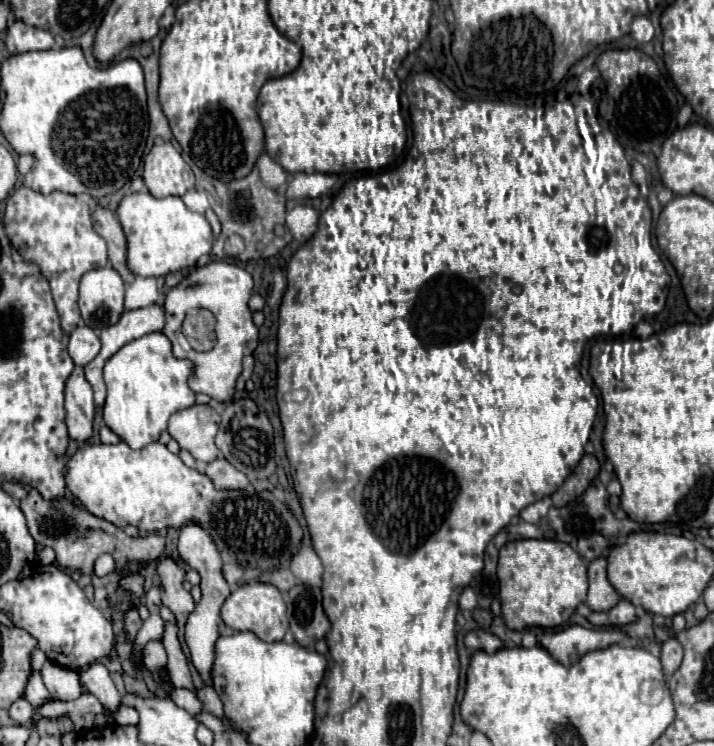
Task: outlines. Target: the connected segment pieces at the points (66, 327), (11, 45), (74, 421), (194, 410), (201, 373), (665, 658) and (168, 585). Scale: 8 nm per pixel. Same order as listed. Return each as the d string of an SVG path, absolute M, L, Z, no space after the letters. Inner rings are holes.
M20 186L6 202L4 228L22 260L36 264L42 276L50 282L54 304L62 320L62 330L66 336L70 336L80 322L78 282L82 274L108 264L106 242L92 226L92 208L74 194L52 192L44 196Z
M14 20L6 30L6 48L10 54L24 54L30 50L50 50L54 48L54 36L48 30L40 30Z
M76 366L66 380L66 424L70 438L84 442L92 436L92 420L94 420L94 400L92 388L84 378L82 366Z
M208 404L192 406L170 416L168 434L198 462L208 464L218 458L218 448L214 444L218 420L218 412Z
M210 262L206 266L196 266L188 270L188 276L184 276L178 286L174 286L166 294L164 310L166 310L166 324L164 334L174 346L176 358L190 358L194 362L194 376L188 380L188 386L196 394L206 394L216 402L230 402L234 396L236 380L242 372L242 358L248 350L248 346L258 346L258 328L252 322L252 312L248 308L248 300L252 296L254 280L252 276L240 268L234 262ZM192 308L206 308L218 318L218 342L210 352L184 352L178 344L178 332L182 326L182 320L186 316L186 310Z
M666 640L662 644L662 654L660 654L660 660L662 660L662 668L664 668L664 674L670 676L674 674L680 664L682 664L682 648L680 648L680 642L678 640Z
M166 556L158 562L158 578L160 578L160 592L162 592L162 604L168 606L178 622L178 638L180 644L184 648L184 652L188 652L188 646L184 642L184 624L188 620L188 616L194 612L194 600L190 596L190 592L184 590L184 570L180 568L180 564L172 558Z

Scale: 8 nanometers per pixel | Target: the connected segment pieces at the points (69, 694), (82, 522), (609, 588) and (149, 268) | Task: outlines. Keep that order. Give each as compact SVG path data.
M50 660L44 662L40 676L44 680L44 686L48 688L50 696L56 700L70 700L70 698L78 698L82 694L82 684L80 684L80 676L76 670L70 668L62 668Z
M30 490L28 496L24 500L20 500L20 508L28 520L32 538L42 546L54 548L56 562L60 564L60 568L72 568L72 570L80 570L84 574L92 574L94 560L104 552L112 554L118 568L124 568L124 564L130 560L148 564L164 554L166 538L160 532L132 538L122 528L90 514L78 500L60 500L60 502L44 500L40 496L40 492Z
M596 558L587 567L588 588L585 603L590 610L602 610L606 612L608 608L614 608L620 600L620 594L614 590L614 586L608 580L608 560L606 558Z
M146 190L126 194L116 212L128 242L128 268L136 276L166 276L190 268L212 250L214 236L206 216L188 210L178 196L158 200Z

